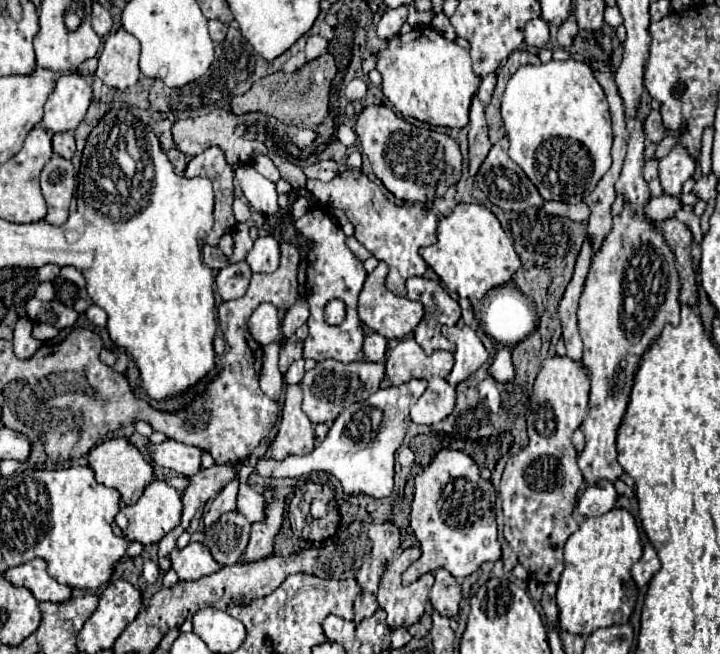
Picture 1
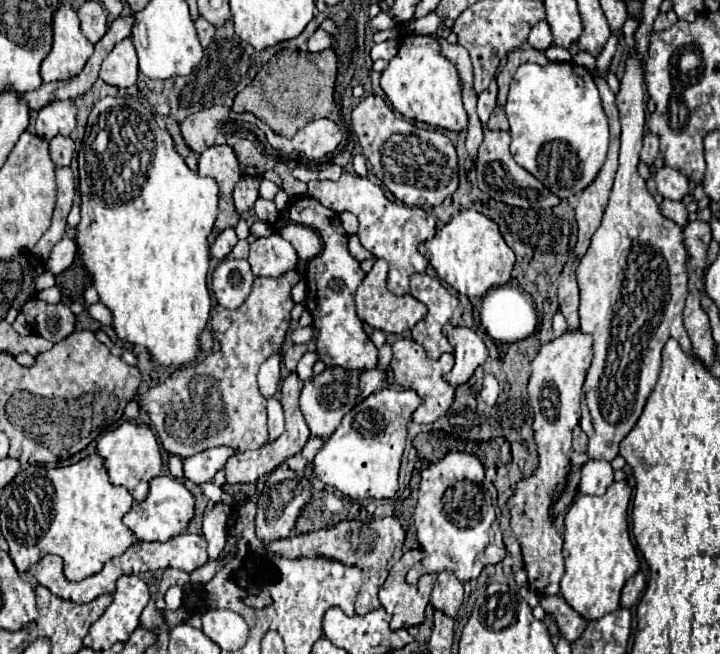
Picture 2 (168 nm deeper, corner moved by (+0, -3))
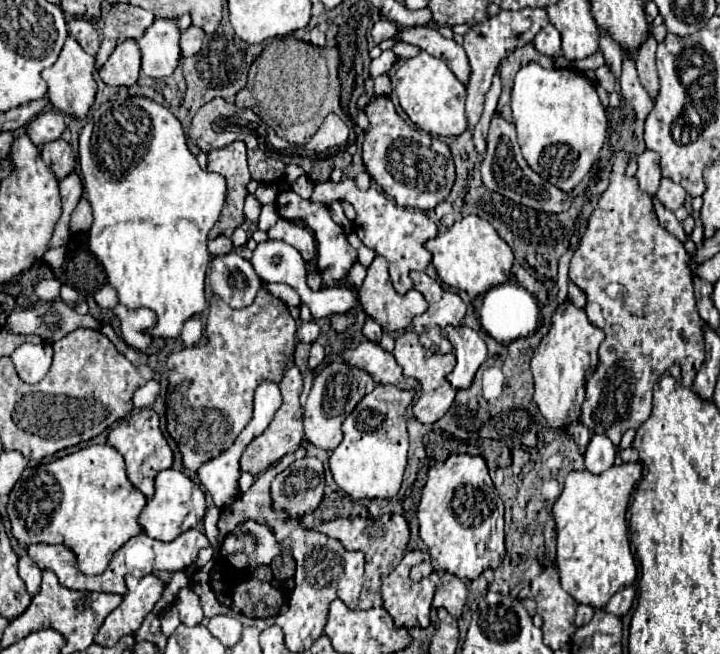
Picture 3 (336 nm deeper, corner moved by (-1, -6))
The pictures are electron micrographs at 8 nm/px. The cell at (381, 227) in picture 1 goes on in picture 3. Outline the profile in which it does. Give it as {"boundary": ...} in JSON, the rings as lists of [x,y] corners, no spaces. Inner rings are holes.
{"boundary":[[[345,178],[341,182],[327,180],[321,184],[315,184],[313,194],[309,198],[309,202],[323,202],[323,204],[331,204],[335,200],[347,200],[353,204],[357,212],[355,232],[365,246],[369,246],[371,250],[375,250],[379,256],[383,256],[389,262],[389,274],[391,274],[395,290],[399,294],[405,294],[407,290],[411,290],[413,282],[409,278],[409,272],[425,270],[431,264],[431,252],[425,248],[425,242],[437,236],[435,222],[431,222],[421,210],[399,208],[377,188],[369,188],[367,192],[361,192],[355,180],[351,178]]]}

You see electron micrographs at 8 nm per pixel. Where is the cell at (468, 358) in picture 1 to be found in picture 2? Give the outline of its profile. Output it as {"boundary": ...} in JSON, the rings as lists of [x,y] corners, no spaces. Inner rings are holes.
{"boundary":[[[447,323],[443,327],[443,332],[450,345],[454,347],[456,357],[456,363],[452,371],[446,375],[446,381],[452,387],[458,387],[466,383],[474,375],[476,367],[480,367],[488,359],[488,349],[484,341],[468,327],[452,326]]]}

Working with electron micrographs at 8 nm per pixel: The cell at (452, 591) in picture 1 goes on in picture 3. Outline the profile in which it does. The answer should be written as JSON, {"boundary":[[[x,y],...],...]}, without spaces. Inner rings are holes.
{"boundary":[[[443,574],[443,584],[435,592],[433,608],[445,608],[453,618],[459,618],[467,600],[467,586],[453,574]]]}

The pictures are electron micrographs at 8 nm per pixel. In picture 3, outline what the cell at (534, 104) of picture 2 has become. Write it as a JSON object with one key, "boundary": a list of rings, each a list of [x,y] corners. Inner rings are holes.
{"boundary":[[[527,64],[515,76],[511,108],[517,126],[521,154],[531,166],[531,170],[537,172],[541,178],[545,178],[547,182],[561,188],[563,192],[571,192],[589,174],[607,138],[607,114],[599,102],[595,86],[577,70],[569,70],[569,68],[545,70],[539,64]]]}

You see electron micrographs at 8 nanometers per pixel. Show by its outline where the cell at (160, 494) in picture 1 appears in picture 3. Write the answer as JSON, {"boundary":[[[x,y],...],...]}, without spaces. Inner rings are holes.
{"boundary":[[[167,468],[157,474],[155,496],[147,502],[139,522],[143,526],[143,532],[147,532],[151,538],[161,542],[171,542],[185,530],[195,528],[203,520],[203,516],[205,516],[205,492],[201,490],[201,486],[193,482],[185,472]]]}

